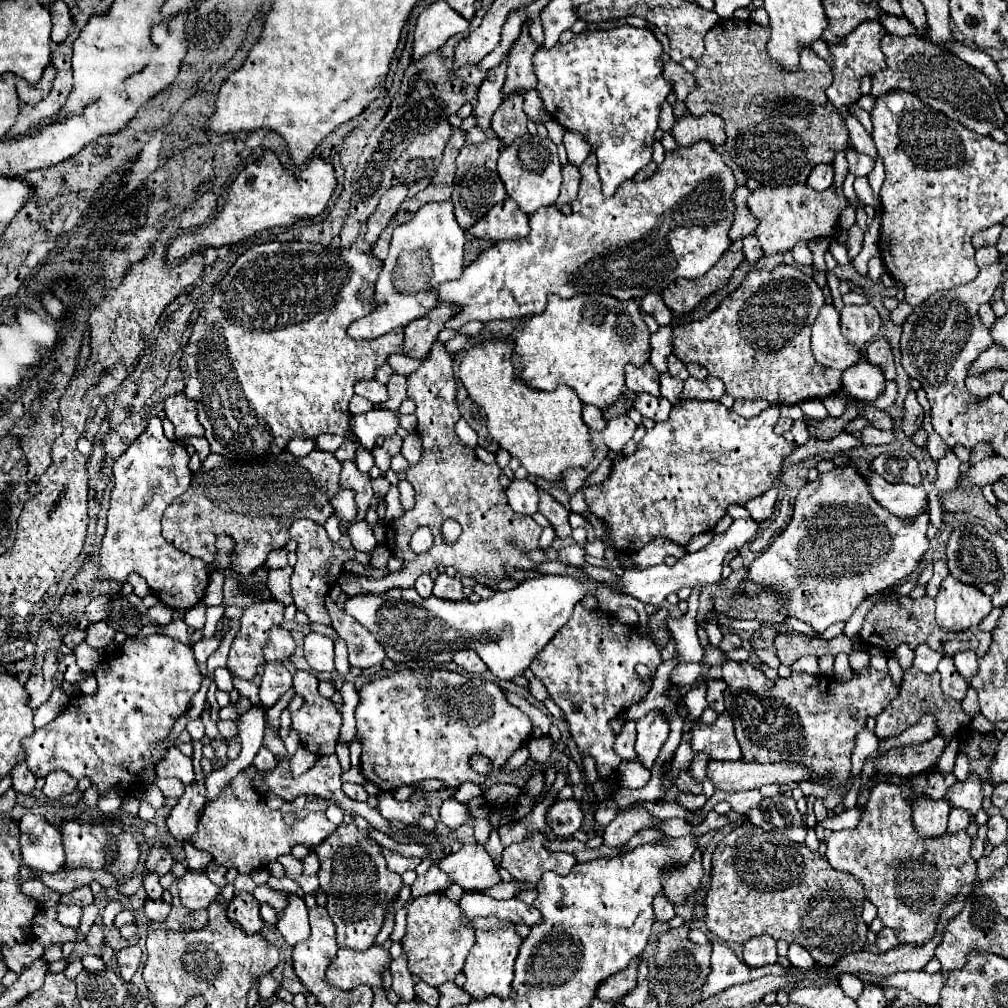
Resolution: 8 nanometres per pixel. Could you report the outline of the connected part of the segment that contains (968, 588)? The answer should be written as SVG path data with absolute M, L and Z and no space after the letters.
M948 575L942 581L940 591L934 601L936 601L936 623L950 631L968 631L976 627L992 611L992 601L978 587L960 583L958 579L952 579L952 575Z

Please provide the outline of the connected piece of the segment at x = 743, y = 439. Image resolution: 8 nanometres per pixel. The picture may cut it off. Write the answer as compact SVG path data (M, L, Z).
M690 399L676 403L668 421L656 423L650 431L646 431L634 455L622 455L618 461L614 461L610 477L602 485L584 487L584 501L590 513L610 527L610 537L618 553L622 551L632 555L654 537L664 537L686 547L690 537L712 531L726 515L730 505L746 505L748 499L762 495L772 487L778 471L782 469L784 455L796 447L796 443L790 443L782 435L774 433L776 421L778 407L774 405L756 417L744 419L726 409L720 401Z

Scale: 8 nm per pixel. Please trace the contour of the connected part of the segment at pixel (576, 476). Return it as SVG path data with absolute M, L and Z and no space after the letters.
M566 469L563 473L563 480L565 488L569 495L574 496L580 487L583 487L586 483L586 480L590 474L587 473L584 469Z

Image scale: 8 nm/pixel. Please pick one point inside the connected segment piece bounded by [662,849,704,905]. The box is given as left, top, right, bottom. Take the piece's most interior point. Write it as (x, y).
(681, 883)

